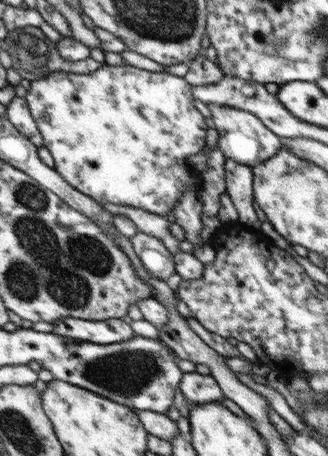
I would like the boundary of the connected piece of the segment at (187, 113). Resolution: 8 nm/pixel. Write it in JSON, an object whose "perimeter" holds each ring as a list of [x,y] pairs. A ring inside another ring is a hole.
{"perimeter":[[[107,64],[102,65],[99,70],[88,75],[66,73],[63,71],[49,73],[43,79],[37,79],[30,83],[27,95],[24,98],[26,99],[31,115],[38,125],[43,139],[43,146],[51,153],[54,159],[54,169],[58,171],[58,174],[69,185],[77,188],[81,193],[92,197],[95,201],[99,201],[99,203],[105,202],[131,206],[166,217],[174,211],[174,207],[182,199],[185,189],[189,189],[189,187],[193,187],[197,183],[197,179],[193,177],[193,173],[191,173],[191,169],[187,165],[187,157],[199,155],[201,149],[205,147],[207,125],[205,125],[205,117],[195,109],[193,96],[191,95],[191,85],[185,81],[184,77],[176,77],[169,73],[143,71],[143,69],[136,69],[126,64],[120,67]]]}

